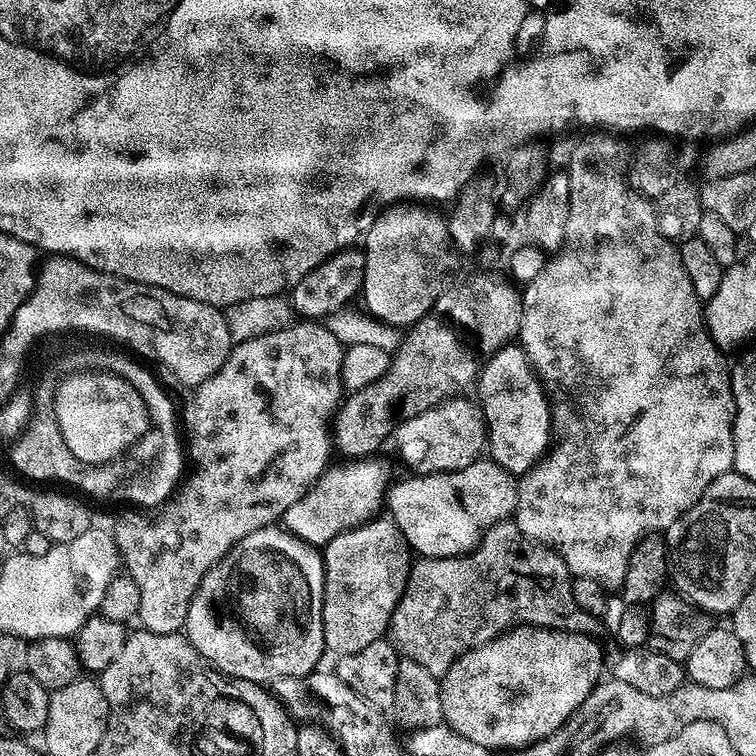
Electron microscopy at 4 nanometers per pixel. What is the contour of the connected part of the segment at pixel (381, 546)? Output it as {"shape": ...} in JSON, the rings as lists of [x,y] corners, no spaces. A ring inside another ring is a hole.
{"shape":[[[373,518],[366,524],[360,524],[356,528],[350,529],[349,532],[338,534],[329,544],[323,545],[322,555],[324,557],[324,609],[322,610],[322,622],[324,623],[324,646],[329,653],[336,652],[337,657],[346,654],[354,654],[354,650],[362,650],[365,646],[370,646],[370,642],[381,639],[389,631],[392,615],[398,606],[398,602],[404,593],[404,587],[408,581],[408,575],[414,563],[414,553],[409,548],[404,536],[398,530],[396,523],[390,518]]]}

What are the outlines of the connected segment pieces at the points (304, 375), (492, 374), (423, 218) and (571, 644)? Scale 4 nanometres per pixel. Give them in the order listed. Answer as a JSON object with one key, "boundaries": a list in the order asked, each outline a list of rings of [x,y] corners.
{"boundaries":[[[[301,319],[299,322],[290,322],[284,328],[273,332],[267,332],[261,336],[250,338],[241,344],[233,343],[232,353],[222,362],[222,366],[206,382],[195,385],[192,401],[182,408],[182,428],[188,431],[186,436],[186,452],[190,457],[190,464],[196,469],[191,469],[190,475],[176,489],[174,495],[159,509],[160,517],[157,520],[147,520],[147,515],[124,516],[114,527],[116,548],[120,552],[123,565],[126,567],[127,575],[131,576],[134,582],[138,582],[138,598],[140,599],[140,615],[138,624],[143,631],[154,634],[174,634],[180,632],[188,623],[188,611],[190,602],[198,590],[204,575],[220,561],[229,550],[246,534],[254,534],[254,530],[271,528],[284,515],[306,490],[314,486],[316,479],[322,475],[328,467],[328,460],[334,456],[334,417],[339,413],[342,401],[346,393],[342,382],[342,358],[344,357],[345,345],[340,343],[335,331],[327,323],[314,320]]],[[[512,342],[500,347],[483,361],[474,388],[475,391],[480,391],[478,404],[482,409],[482,417],[486,425],[487,455],[498,466],[512,473],[513,477],[523,476],[544,459],[554,440],[550,397],[544,391],[540,377],[533,370],[531,362],[528,361],[528,355],[524,353],[523,348]]],[[[398,206],[381,213],[362,241],[364,312],[381,324],[401,330],[415,326],[435,309],[448,276],[448,225],[442,216],[432,216],[416,208],[419,207]]],[[[525,626],[512,628],[511,631],[504,632],[498,638],[494,638],[460,656],[454,666],[440,680],[442,710],[444,711],[443,723],[454,730],[458,730],[458,734],[462,734],[462,738],[470,738],[470,742],[478,742],[478,746],[501,750],[525,748],[527,744],[533,744],[550,734],[554,734],[554,730],[558,730],[558,726],[565,724],[570,718],[570,714],[574,714],[578,710],[578,706],[582,706],[582,702],[586,702],[588,695],[596,689],[597,684],[602,679],[600,671],[604,668],[604,652],[600,649],[600,644],[595,640],[596,638],[595,635],[586,632],[557,632],[555,628],[529,628]]]]}

